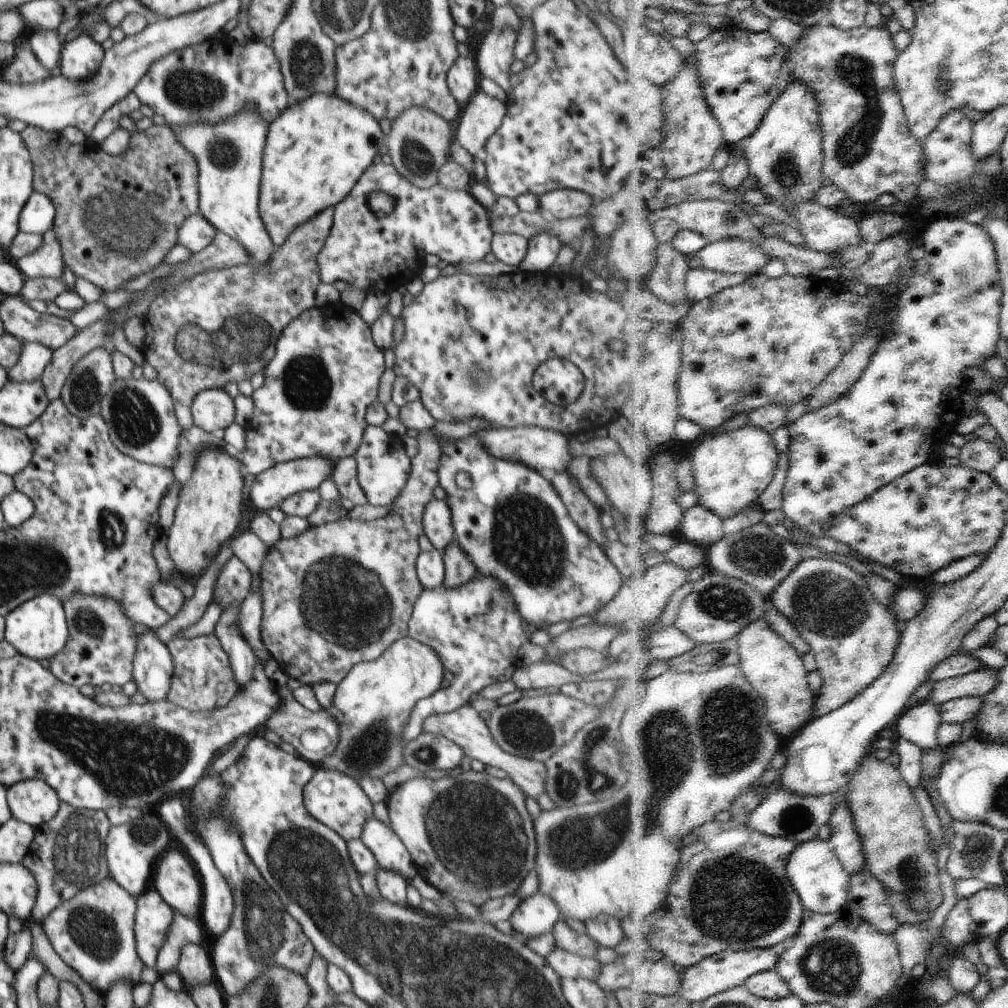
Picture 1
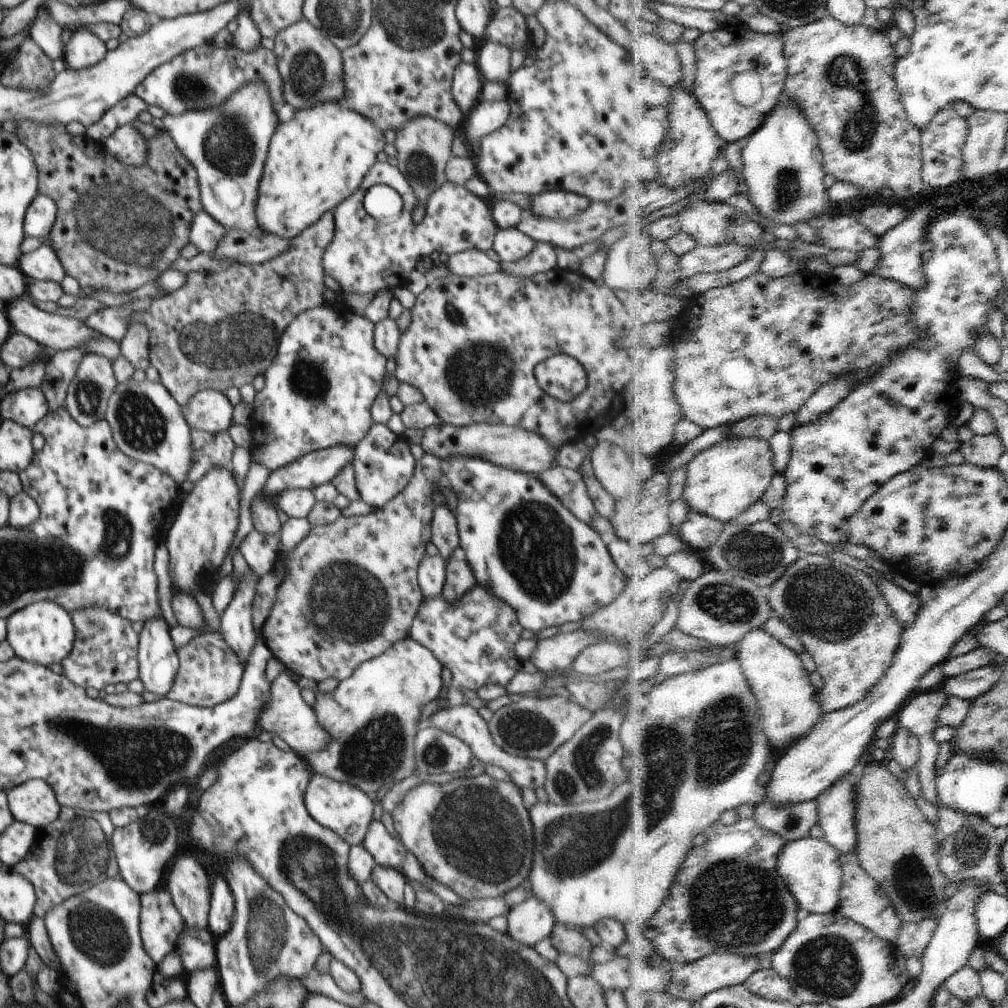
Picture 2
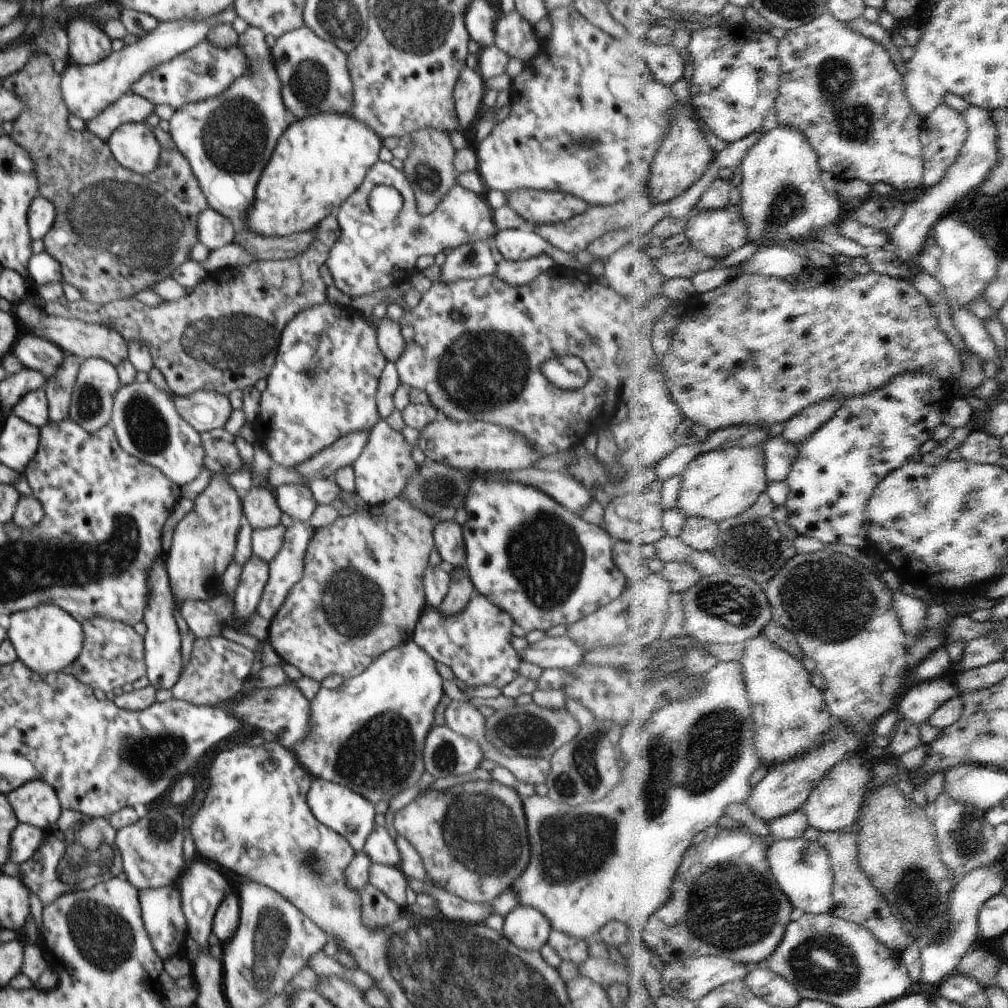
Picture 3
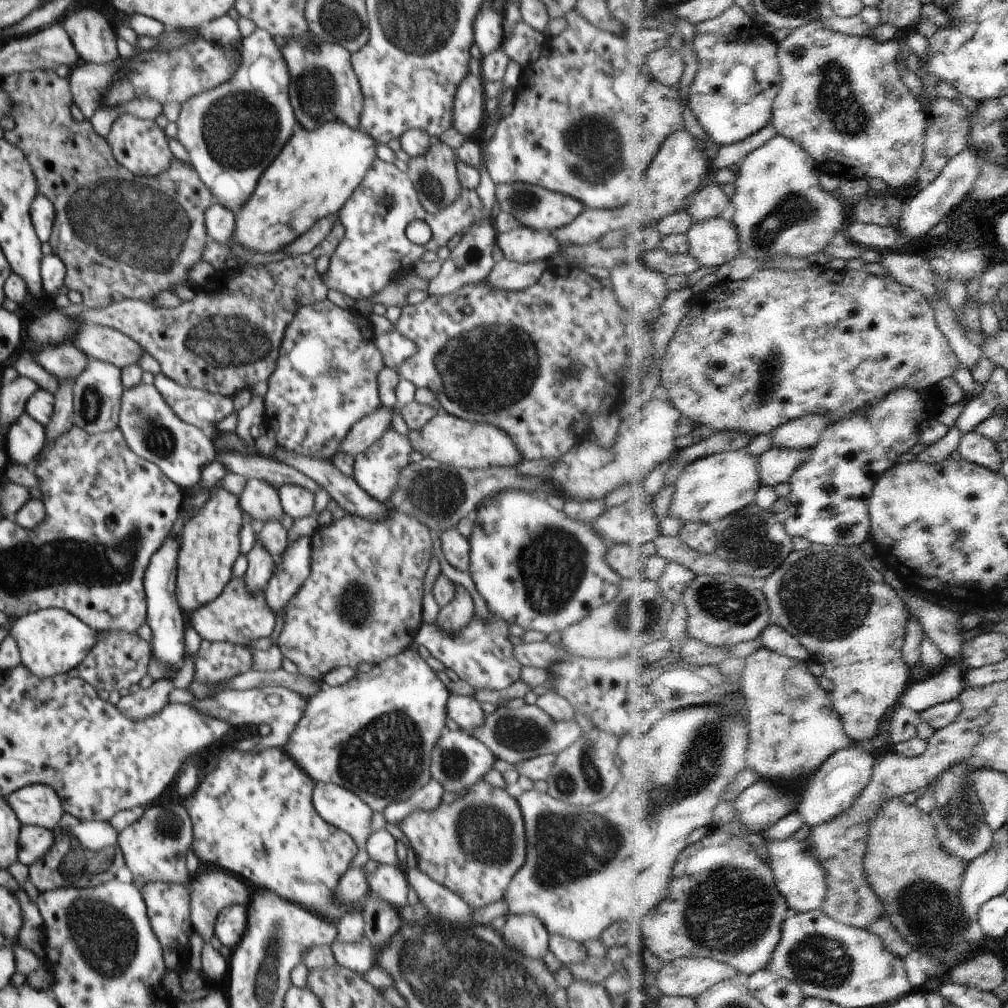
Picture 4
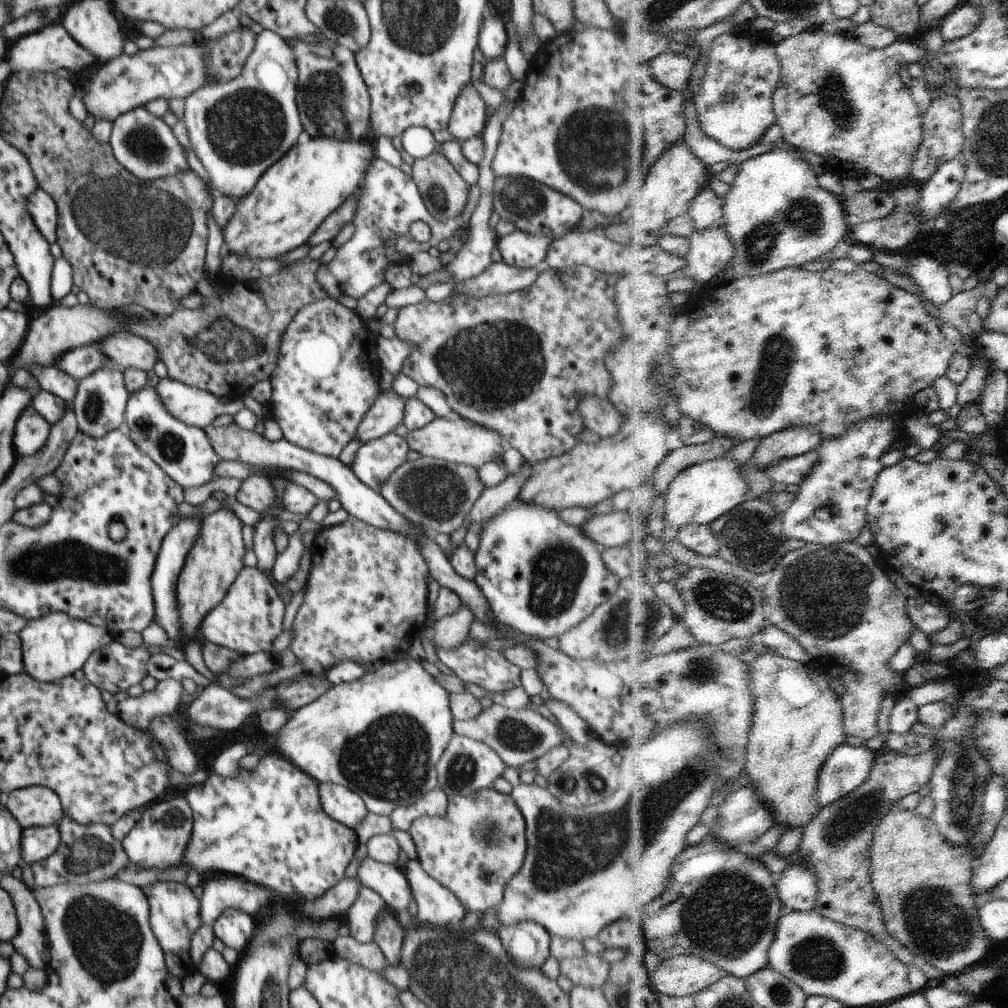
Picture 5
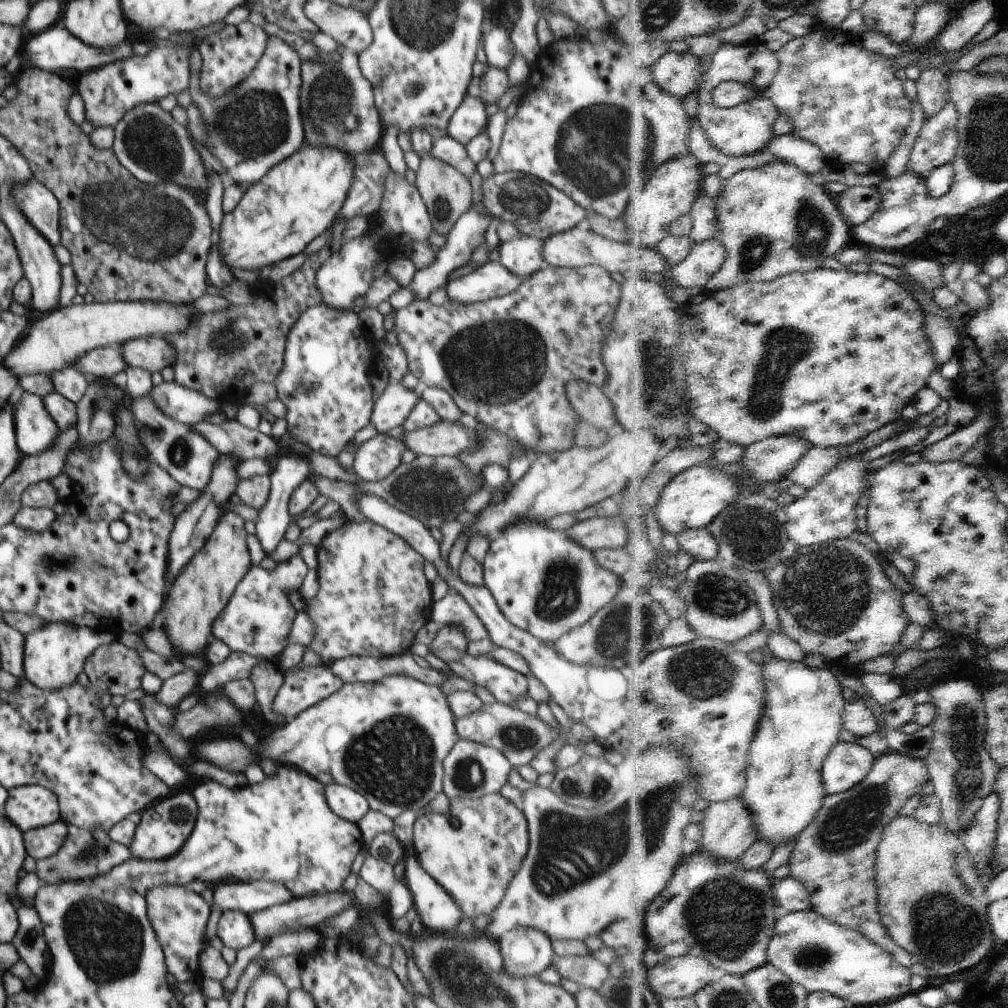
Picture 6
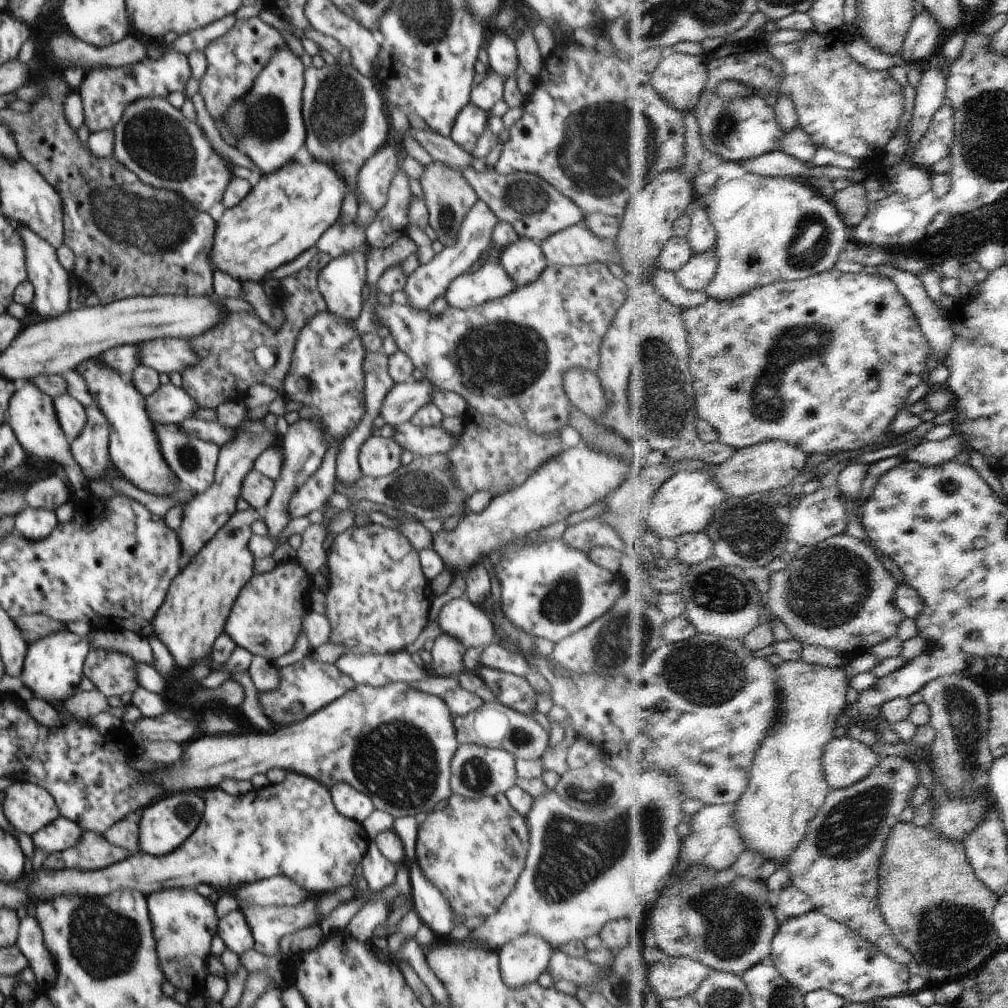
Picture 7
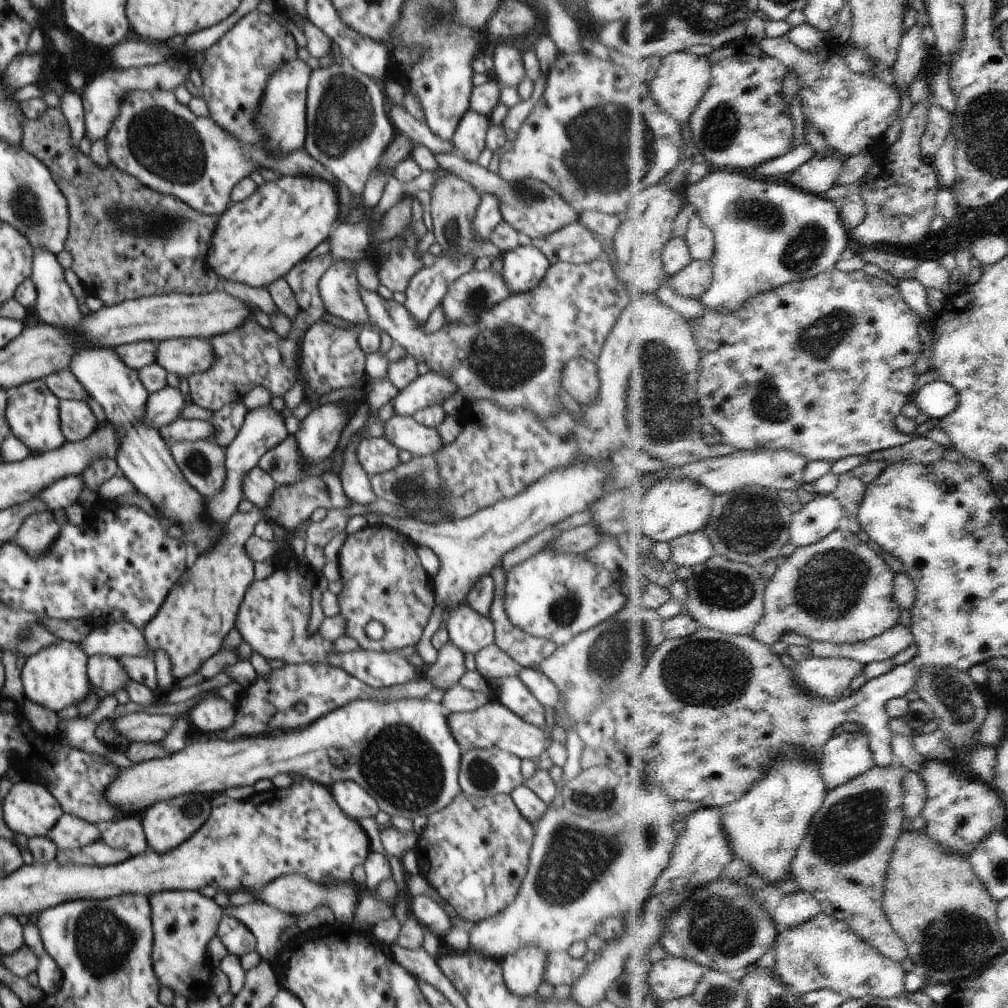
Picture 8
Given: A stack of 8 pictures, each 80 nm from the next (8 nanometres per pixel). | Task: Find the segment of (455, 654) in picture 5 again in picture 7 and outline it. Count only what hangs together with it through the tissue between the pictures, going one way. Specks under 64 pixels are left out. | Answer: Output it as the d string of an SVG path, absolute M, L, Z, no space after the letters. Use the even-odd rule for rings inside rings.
M480 665L474 672L490 687L496 701L533 718L536 692L524 677Z

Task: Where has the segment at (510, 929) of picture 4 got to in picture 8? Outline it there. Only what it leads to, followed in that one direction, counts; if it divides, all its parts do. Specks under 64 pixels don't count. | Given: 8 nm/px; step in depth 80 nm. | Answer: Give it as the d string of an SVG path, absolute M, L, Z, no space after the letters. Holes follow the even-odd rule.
M524 947L523 949L518 949L513 955L504 957L500 960L500 963L507 990L522 998L534 995L544 981L546 961L547 954L537 947Z

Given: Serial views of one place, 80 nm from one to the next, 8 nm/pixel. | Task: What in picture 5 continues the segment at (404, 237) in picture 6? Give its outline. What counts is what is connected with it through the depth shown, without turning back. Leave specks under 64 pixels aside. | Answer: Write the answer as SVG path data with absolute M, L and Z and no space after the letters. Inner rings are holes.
M376 157L371 161L358 192L359 203L356 208L357 211L352 222L350 222L355 224L353 237L337 248L336 255L330 262L320 264L316 273L319 285L324 289L327 296L335 301L338 301L340 296L362 298L368 291L371 291L384 281L384 272L386 272L388 265L408 262L415 252L420 252L420 250L428 251L432 246L436 247L441 240L450 240L458 230L461 220L460 217L459 219L448 219L444 222L435 219L428 212L414 179L406 175L399 167L392 166L385 160ZM416 221L425 222L430 226L431 235L426 242L418 242L410 234L410 225Z

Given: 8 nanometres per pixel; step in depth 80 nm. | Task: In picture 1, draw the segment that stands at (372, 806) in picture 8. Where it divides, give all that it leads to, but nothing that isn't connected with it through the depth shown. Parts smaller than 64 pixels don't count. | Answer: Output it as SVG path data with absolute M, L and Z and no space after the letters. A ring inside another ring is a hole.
M320 766L303 790L303 803L316 820L337 832L346 842L360 839L365 822L373 817L372 802L353 778Z

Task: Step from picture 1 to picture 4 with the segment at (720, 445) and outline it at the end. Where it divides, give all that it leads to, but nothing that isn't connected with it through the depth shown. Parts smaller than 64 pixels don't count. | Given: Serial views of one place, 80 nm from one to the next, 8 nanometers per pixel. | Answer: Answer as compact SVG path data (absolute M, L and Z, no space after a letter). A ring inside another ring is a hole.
M744 450L718 453L697 460L678 479L670 514L686 523L717 523L726 517L755 504L763 486L760 457Z

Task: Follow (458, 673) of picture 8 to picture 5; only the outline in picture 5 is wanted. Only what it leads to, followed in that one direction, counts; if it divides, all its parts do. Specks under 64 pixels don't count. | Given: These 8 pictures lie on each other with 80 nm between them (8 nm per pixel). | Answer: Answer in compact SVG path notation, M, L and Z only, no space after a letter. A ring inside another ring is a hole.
M462 605L454 614L442 617L432 624L433 644L438 649L456 650L469 638L469 630L475 619L473 612Z

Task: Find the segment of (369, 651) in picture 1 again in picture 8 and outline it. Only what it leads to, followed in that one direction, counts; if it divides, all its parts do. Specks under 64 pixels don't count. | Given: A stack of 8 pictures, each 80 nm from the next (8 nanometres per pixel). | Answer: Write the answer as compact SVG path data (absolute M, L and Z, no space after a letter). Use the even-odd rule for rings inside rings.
M369 524L366 528L347 535L340 547L338 561L341 579L344 580L344 589L337 594L337 597L340 606L339 614L342 614L347 620L346 636L354 638L362 649L374 652L386 652L416 645L421 639L437 602L435 601L433 579L423 567L413 540L384 524ZM370 620L378 620L384 625L386 633L383 639L375 641L366 635L364 628Z

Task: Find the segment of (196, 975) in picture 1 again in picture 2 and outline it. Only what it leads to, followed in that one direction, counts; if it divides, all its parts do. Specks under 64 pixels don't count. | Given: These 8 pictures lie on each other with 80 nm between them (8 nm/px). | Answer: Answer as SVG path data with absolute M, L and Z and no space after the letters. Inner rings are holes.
M182 931L177 938L176 951L182 959L185 976L198 969L217 966L215 943L203 942L186 931Z

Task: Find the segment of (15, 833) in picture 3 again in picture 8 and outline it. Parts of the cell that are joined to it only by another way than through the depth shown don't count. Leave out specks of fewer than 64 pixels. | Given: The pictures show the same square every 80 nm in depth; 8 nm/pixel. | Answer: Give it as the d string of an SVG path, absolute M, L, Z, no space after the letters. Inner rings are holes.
M64 813L52 827L47 837L60 849L79 849L101 838L102 827L79 816Z

